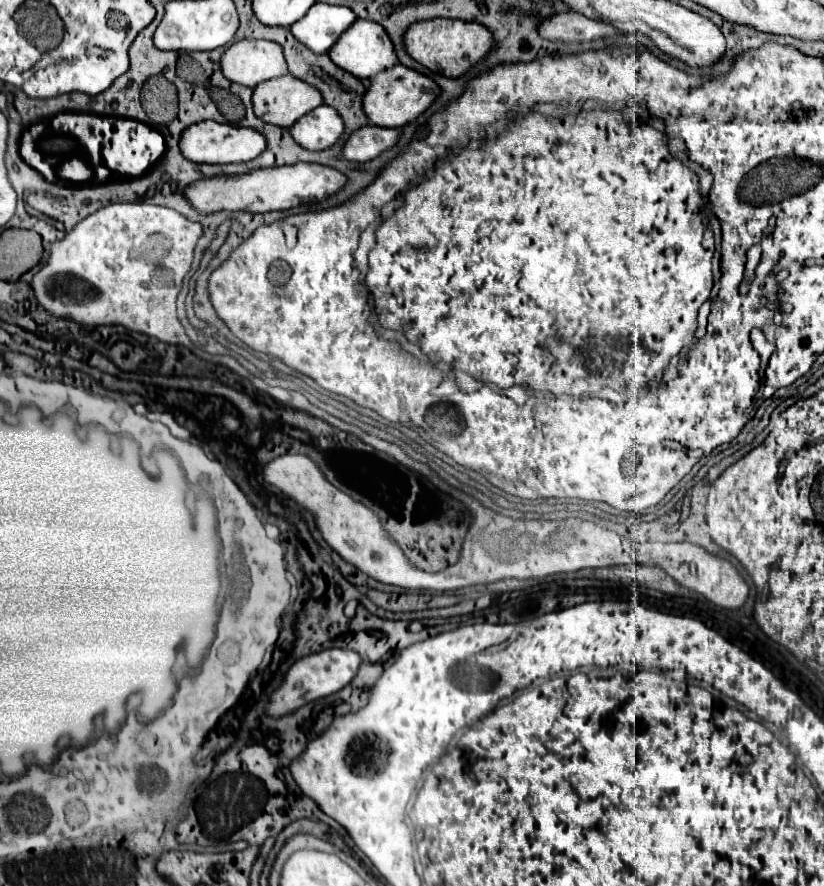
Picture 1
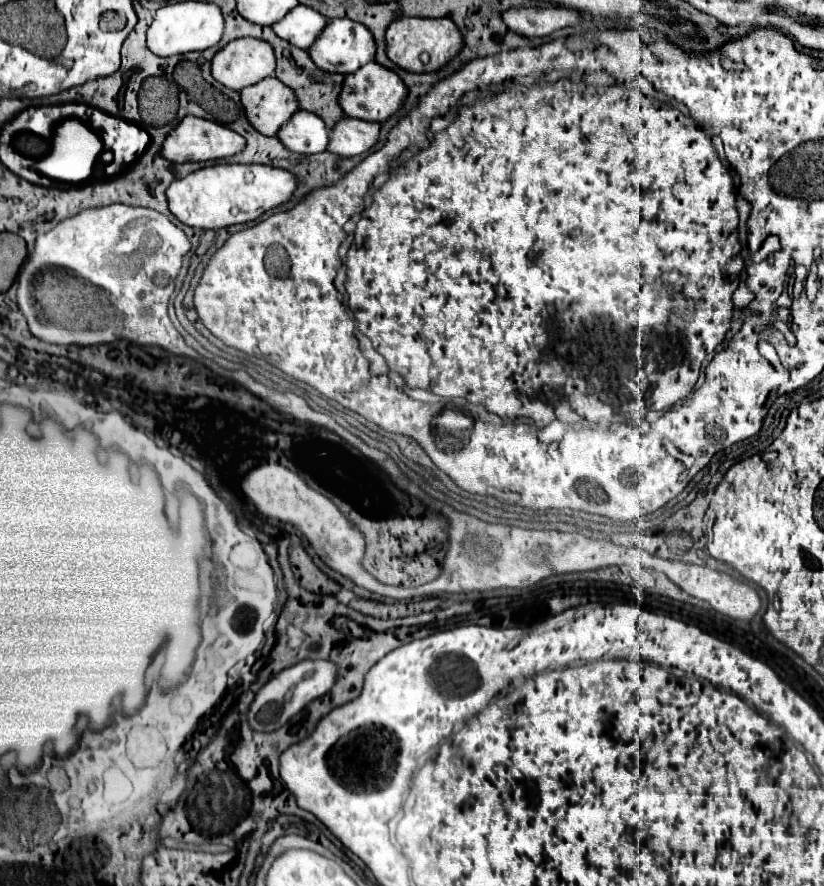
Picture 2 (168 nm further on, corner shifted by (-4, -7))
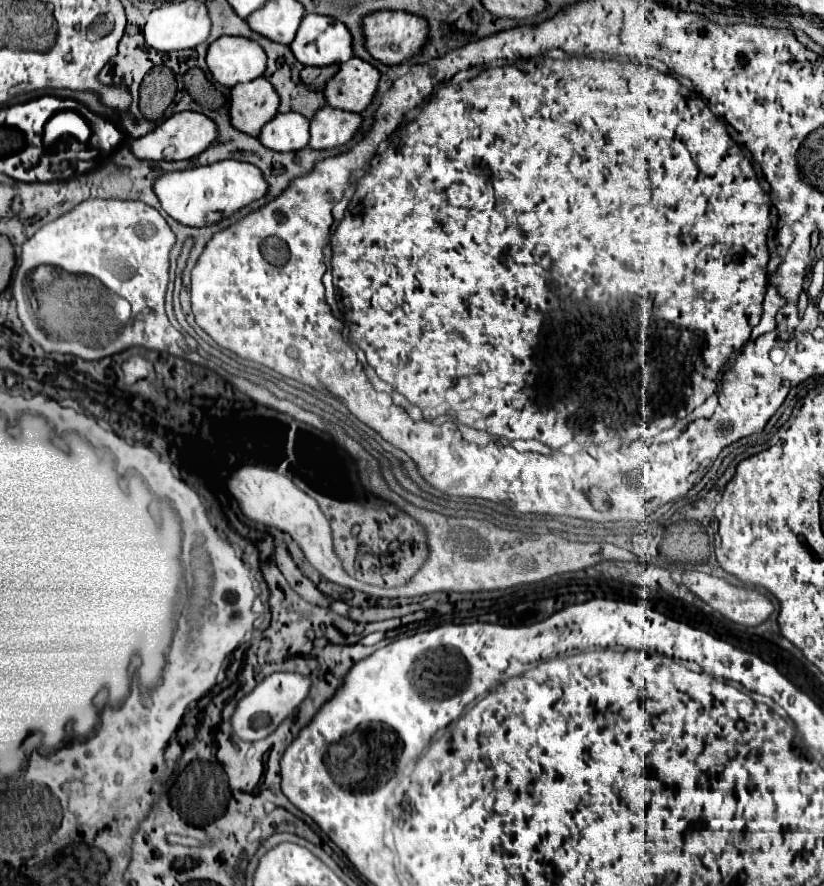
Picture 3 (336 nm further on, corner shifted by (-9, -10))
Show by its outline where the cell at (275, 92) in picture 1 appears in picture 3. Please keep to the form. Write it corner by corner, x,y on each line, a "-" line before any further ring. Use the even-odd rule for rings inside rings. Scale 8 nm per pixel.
265,77
235,85
231,89
229,113
235,129
257,137
261,127
279,113
279,95

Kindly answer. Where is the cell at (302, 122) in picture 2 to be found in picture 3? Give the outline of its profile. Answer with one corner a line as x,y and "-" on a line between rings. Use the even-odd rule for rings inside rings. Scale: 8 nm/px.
279,113
263,127
259,141
273,151
305,149
309,143
309,119
297,113

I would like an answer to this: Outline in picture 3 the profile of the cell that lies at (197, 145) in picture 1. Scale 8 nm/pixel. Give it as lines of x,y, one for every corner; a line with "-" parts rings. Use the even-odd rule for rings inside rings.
183,111
183,113
175,113
169,119
165,119
155,131
147,133
145,137
133,139
131,151
139,159
183,161
183,159
193,159
201,155
203,151
207,151
217,141
217,137
219,137
217,125
209,117
205,117
203,113
195,113
195,111

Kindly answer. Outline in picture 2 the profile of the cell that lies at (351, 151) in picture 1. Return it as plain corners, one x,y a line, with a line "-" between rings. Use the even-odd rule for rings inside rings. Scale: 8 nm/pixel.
344,116
340,124
336,124
328,132
328,152
334,152
338,156
358,156
370,150
378,142
380,124
366,122
358,118

